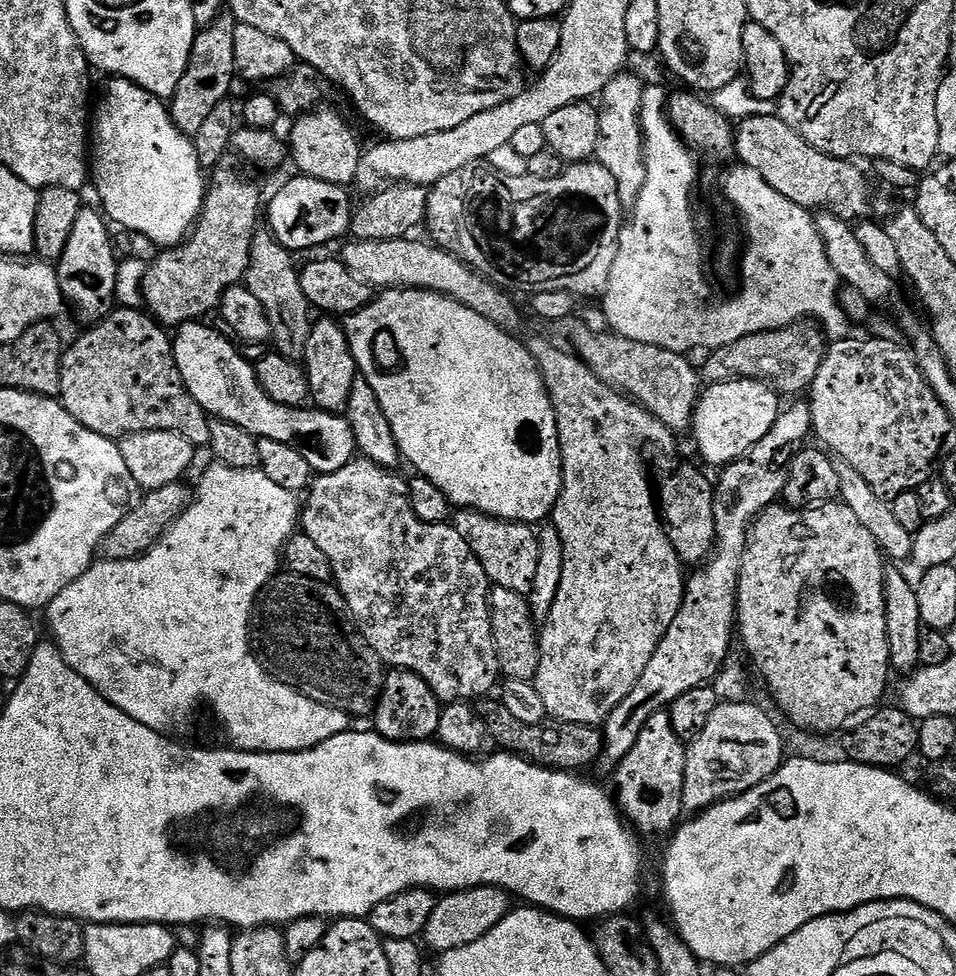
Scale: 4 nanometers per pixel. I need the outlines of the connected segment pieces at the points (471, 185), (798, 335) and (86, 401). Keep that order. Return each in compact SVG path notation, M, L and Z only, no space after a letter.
M487 162L462 166L462 170L446 174L442 182L428 188L426 229L433 236L429 237L439 247L459 256L465 264L487 276L493 284L509 289L528 288L529 293L562 290L577 298L599 297L610 282L610 266L614 266L618 254L626 208L620 202L618 182L614 182L614 174L610 174L606 166L585 162L565 169L564 176L552 176L547 180L535 174L502 174Z
M802 320L799 324L778 330L750 334L738 342L730 342L730 346L711 349L704 368L702 364L702 376L714 384L725 384L731 380L762 380L781 394L807 393L818 374L818 366L822 366L825 351L826 337L820 324Z
M117 307L105 320L91 325L73 344L69 343L62 357L62 386L59 401L64 409L86 430L109 438L123 438L150 430L170 430L182 434L197 446L212 443L210 417L204 407L188 392L172 353L173 337L147 311Z

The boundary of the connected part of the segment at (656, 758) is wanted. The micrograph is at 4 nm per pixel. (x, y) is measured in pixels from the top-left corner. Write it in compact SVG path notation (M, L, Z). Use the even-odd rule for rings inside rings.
M662 711L652 715L642 734L638 734L634 750L630 750L630 754L615 765L615 803L620 815L641 837L652 836L655 832L671 833L681 823L680 812L685 811L682 782L687 757L685 741L674 734L667 711Z

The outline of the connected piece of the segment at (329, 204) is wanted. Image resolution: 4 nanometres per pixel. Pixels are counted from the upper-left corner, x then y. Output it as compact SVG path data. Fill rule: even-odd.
M296 174L293 177L266 204L266 224L268 220L267 227L278 238L278 242L282 242L282 246L286 246L289 252L299 254L303 248L316 248L339 236L347 237L350 232L350 209L353 207L352 200L348 197L349 189L309 176Z

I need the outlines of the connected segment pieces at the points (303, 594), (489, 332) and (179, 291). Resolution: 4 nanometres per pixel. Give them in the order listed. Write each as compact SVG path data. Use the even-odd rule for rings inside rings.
M277 574L256 595L252 604L251 631L254 633L252 652L275 680L298 690L314 702L322 702L322 706L347 712L349 717L373 715L376 699L384 685L386 666L364 641L364 635L356 627L339 588L314 578Z
M390 288L381 291L361 312L353 312L347 317L343 326L350 342L350 350L356 359L359 375L366 382L370 382L370 386L374 386L374 394L378 394L378 402L382 402L382 410L394 430L401 457L405 461L409 460L419 475L430 478L430 482L434 482L434 486L438 486L438 490L442 490L449 502L460 510L472 508L475 512L484 512L488 516L498 517L499 520L517 520L519 524L533 526L551 517L562 486L556 415L550 411L548 391L541 385L540 371L535 360L528 353L527 347L512 337L515 335L482 318L482 314L474 314L474 310L454 302L448 296L428 292L424 288Z
M217 167L213 176L211 173L204 209L184 243L161 251L144 273L143 303L161 325L172 330L213 315L226 292L248 275L250 246L258 231L256 223L262 220L262 200L260 204L260 192L250 181L224 167Z

